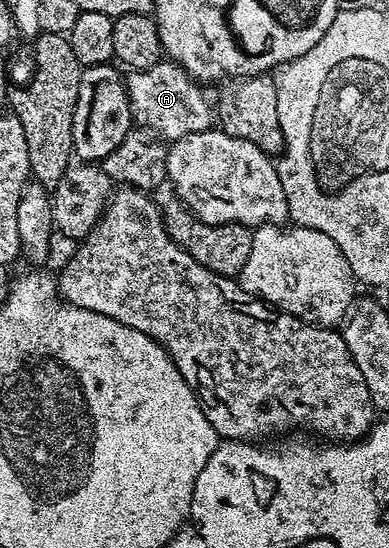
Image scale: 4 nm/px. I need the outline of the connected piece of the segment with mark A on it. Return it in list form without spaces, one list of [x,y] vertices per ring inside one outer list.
[[[162,60],[152,68],[130,71],[125,81],[134,121],[142,127],[152,128],[168,141],[208,130],[214,125],[215,108],[212,101],[210,104],[201,90],[202,85],[179,63]]]

